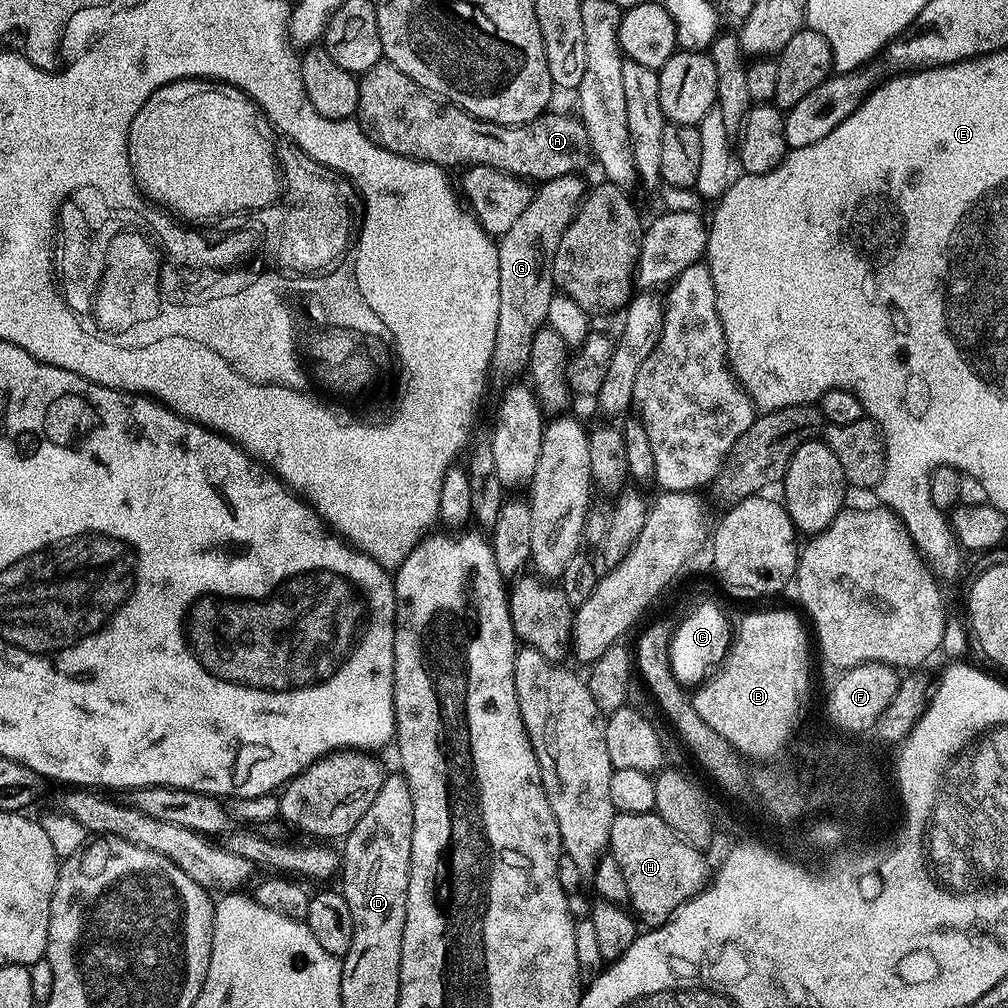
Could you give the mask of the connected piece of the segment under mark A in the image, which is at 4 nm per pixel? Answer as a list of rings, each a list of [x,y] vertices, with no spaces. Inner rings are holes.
[[[387,62],[376,64],[370,71],[363,73],[359,81],[360,98],[356,107],[359,123],[378,146],[399,156],[439,164],[445,170],[481,164],[525,182],[543,182],[580,174],[585,171],[583,168],[587,166],[588,160],[590,164],[588,135],[583,120],[575,115],[563,116],[560,112],[549,110],[528,124],[495,124],[489,120],[480,120],[454,104],[441,102],[425,88],[419,88],[413,80],[406,78],[402,70]]]

